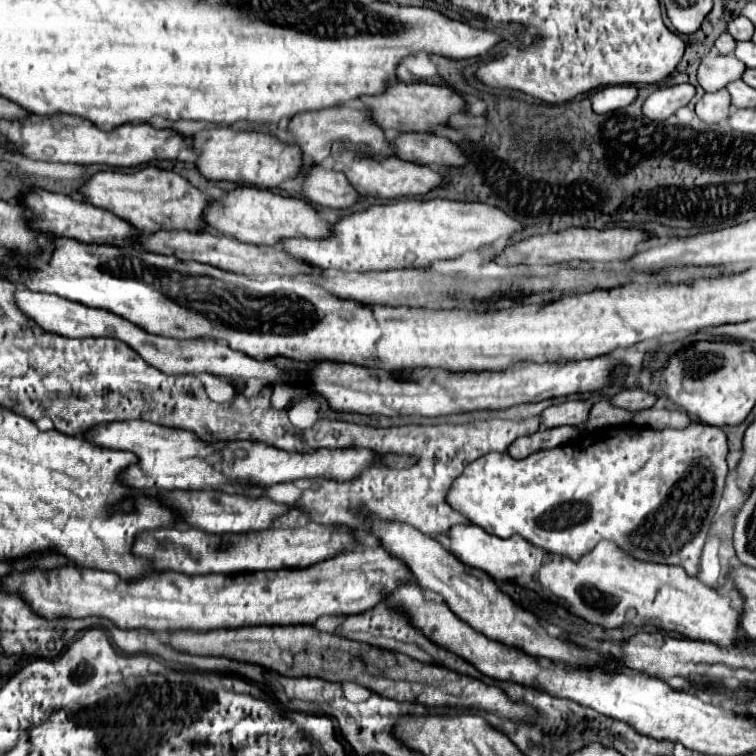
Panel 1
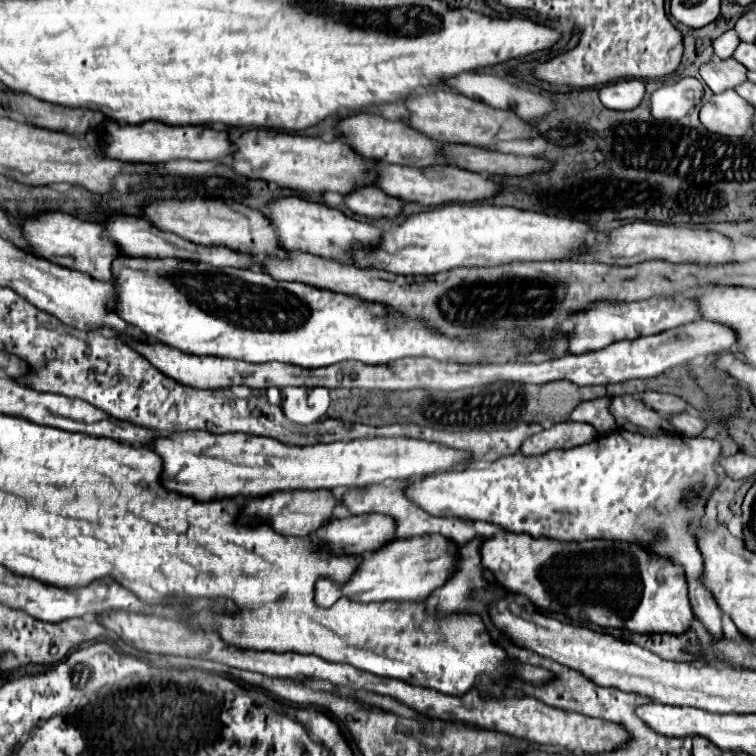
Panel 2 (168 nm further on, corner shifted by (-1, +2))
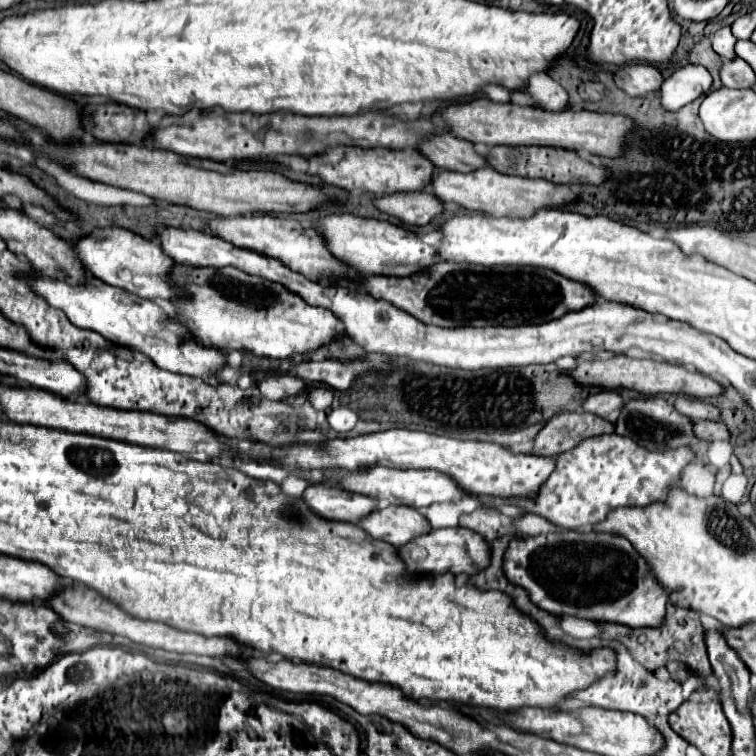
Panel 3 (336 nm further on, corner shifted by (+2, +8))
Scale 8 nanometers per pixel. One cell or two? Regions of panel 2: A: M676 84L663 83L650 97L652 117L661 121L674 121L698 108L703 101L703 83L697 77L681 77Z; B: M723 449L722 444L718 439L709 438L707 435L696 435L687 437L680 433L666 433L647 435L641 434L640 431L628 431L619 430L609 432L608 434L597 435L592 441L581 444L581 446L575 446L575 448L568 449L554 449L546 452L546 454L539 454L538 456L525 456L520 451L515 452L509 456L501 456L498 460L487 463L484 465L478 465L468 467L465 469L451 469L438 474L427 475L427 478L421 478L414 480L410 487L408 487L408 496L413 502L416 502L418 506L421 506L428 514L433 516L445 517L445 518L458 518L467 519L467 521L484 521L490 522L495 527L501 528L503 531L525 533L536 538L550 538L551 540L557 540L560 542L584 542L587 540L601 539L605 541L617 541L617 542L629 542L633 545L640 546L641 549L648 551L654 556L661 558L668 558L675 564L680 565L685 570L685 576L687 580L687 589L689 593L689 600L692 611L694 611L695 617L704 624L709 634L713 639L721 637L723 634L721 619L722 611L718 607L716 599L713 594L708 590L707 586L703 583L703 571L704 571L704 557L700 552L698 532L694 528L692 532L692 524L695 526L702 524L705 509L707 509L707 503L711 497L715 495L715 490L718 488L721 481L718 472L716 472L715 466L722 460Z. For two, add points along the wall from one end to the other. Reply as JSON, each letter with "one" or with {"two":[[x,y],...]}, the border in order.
{"A":"one","B":"one"}

